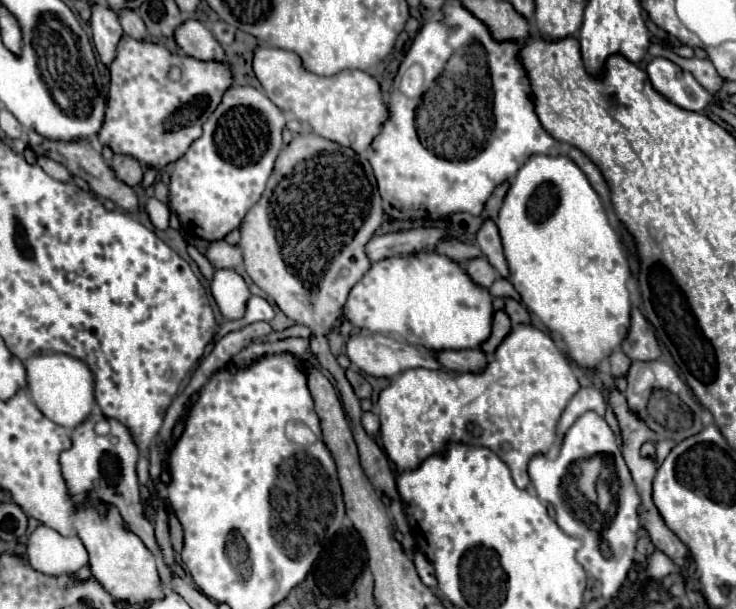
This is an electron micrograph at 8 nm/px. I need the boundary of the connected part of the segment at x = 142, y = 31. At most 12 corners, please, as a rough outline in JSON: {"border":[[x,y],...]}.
{"border":[[135,11],[119,15],[125,35],[149,39],[145,23]]}

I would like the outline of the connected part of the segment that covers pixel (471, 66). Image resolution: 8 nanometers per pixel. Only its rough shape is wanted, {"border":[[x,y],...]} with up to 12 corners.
{"border":[[461,3],[367,149],[391,219],[481,215],[561,155],[515,43]]}

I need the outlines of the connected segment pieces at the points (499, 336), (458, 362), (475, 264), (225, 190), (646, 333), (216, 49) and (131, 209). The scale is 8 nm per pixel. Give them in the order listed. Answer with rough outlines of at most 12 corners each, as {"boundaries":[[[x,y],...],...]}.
{"boundaries":[[[505,311],[493,313],[493,329],[489,339],[481,345],[487,355],[511,331],[511,321]],[[479,349],[435,351],[451,371],[479,371],[487,363]],[[485,257],[471,259],[465,273],[489,289],[497,279]],[[231,85],[175,161],[169,207],[217,241],[263,195],[287,115]],[[637,307],[631,309],[621,349],[633,361],[661,355],[655,333]],[[197,19],[175,31],[189,57],[227,63],[221,45]],[[27,131],[35,153],[63,163],[101,199],[139,213],[133,187],[115,177],[89,139]]]}

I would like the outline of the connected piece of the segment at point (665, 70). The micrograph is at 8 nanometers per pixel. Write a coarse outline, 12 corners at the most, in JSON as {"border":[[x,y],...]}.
{"border":[[665,57],[647,65],[663,97],[687,111],[715,103],[689,71]]}

